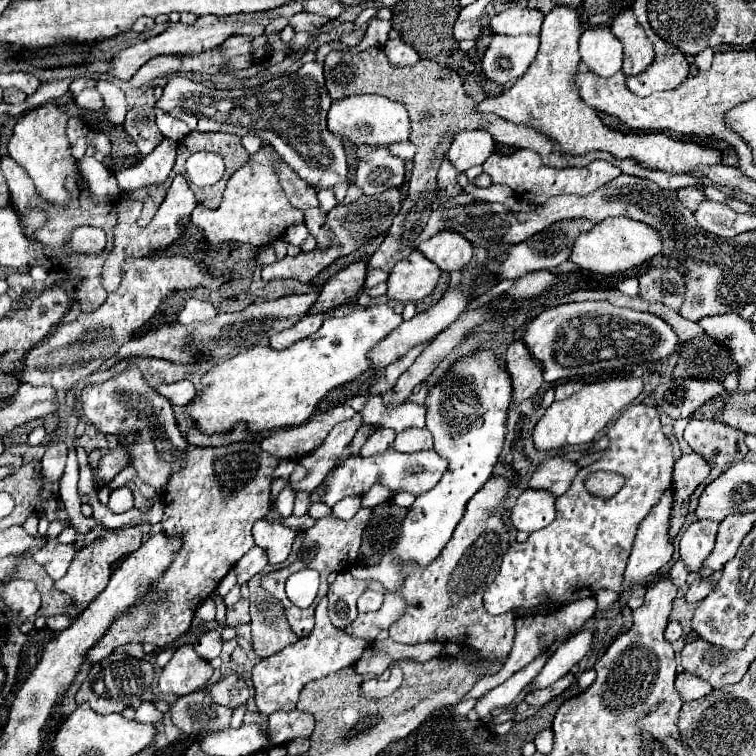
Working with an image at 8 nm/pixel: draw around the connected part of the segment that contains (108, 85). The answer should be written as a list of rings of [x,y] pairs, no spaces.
[[[98,80],[96,89],[104,100],[105,116],[111,124],[123,124],[128,107],[123,91],[112,81]]]

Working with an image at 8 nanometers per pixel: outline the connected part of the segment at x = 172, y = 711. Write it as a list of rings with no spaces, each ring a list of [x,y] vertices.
[[[207,690],[179,696],[169,706],[169,716],[177,728],[191,736],[205,736],[213,730],[229,728],[231,710],[213,702]]]

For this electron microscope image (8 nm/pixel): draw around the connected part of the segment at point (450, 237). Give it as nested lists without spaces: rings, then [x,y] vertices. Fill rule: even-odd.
[[[441,232],[425,240],[419,250],[445,272],[463,270],[473,256],[473,246],[455,232]]]

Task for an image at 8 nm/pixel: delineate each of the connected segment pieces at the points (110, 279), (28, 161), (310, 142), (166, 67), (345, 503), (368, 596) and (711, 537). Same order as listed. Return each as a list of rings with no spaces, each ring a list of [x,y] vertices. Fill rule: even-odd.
[[[177,174],[173,178],[173,184],[167,192],[167,198],[163,200],[161,208],[157,210],[155,218],[151,220],[151,224],[147,224],[145,228],[139,228],[137,226],[137,218],[143,208],[143,202],[139,200],[131,200],[131,198],[123,198],[117,202],[117,214],[119,214],[119,222],[115,226],[115,248],[113,252],[109,254],[109,258],[105,260],[105,266],[103,266],[103,288],[107,292],[113,292],[117,290],[119,282],[121,282],[121,274],[123,274],[123,262],[125,258],[141,258],[141,256],[147,256],[151,252],[157,252],[157,250],[163,250],[167,246],[171,246],[179,236],[181,232],[185,230],[185,224],[191,220],[191,212],[193,208],[197,206],[197,198],[189,186],[189,182],[185,180],[185,176]]]
[[[43,104],[19,116],[19,122],[9,140],[9,156],[33,178],[37,194],[43,196],[45,202],[59,206],[67,206],[71,202],[65,182],[77,172],[77,162],[71,156],[71,146],[65,136],[67,120],[67,114],[61,112],[55,104]]]
[[[313,60],[303,64],[301,70],[295,74],[269,80],[265,82],[265,86],[255,86],[251,90],[215,90],[199,82],[193,82],[189,78],[175,76],[163,88],[163,96],[155,106],[169,112],[173,118],[183,120],[191,130],[197,132],[229,132],[237,136],[245,136],[245,134],[259,136],[263,142],[273,146],[273,150],[299,174],[301,180],[305,180],[309,186],[335,190],[335,198],[337,202],[341,202],[349,188],[349,176],[347,176],[349,166],[347,166],[347,154],[343,142],[339,138],[333,138],[333,134],[329,134],[327,130],[327,112],[331,102],[333,100],[329,98],[323,80],[323,62]]]
[[[161,56],[161,58],[153,58],[149,60],[145,66],[141,66],[137,70],[137,74],[129,80],[129,84],[139,90],[139,88],[149,88],[149,84],[157,78],[163,78],[163,76],[169,76],[169,74],[175,74],[179,68],[181,68],[181,62],[183,58],[169,58],[169,56]]]
[[[343,498],[341,502],[337,502],[335,506],[333,506],[333,514],[337,516],[337,518],[341,518],[341,520],[349,520],[349,518],[353,518],[355,514],[357,514],[357,510],[361,508],[361,500],[359,498]]]
[[[365,590],[359,598],[359,612],[375,612],[375,610],[379,610],[381,604],[383,604],[383,594],[381,592]]]
[[[697,520],[683,532],[679,552],[689,572],[699,572],[705,558],[711,554],[715,546],[717,526],[719,524],[713,520]]]

